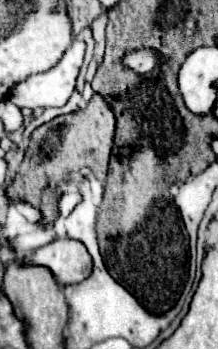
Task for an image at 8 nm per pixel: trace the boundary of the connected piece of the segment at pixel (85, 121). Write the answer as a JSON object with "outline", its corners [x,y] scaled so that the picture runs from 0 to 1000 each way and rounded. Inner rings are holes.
{"outline":[[[431,269],[394,309],[257,332],[229,350],[174,361],[147,378],[147,407],[128,418],[119,458],[101,470],[110,493],[92,499],[92,533],[73,533],[73,567],[110,567],[119,579],[174,590],[202,613],[202,642],[248,636],[257,573],[239,567],[229,544],[284,510],[303,510],[321,487],[367,487],[376,476],[413,476],[431,499],[477,521],[523,407],[523,372],[532,372],[532,338],[514,309],[495,304],[495,287],[468,269]]]}

